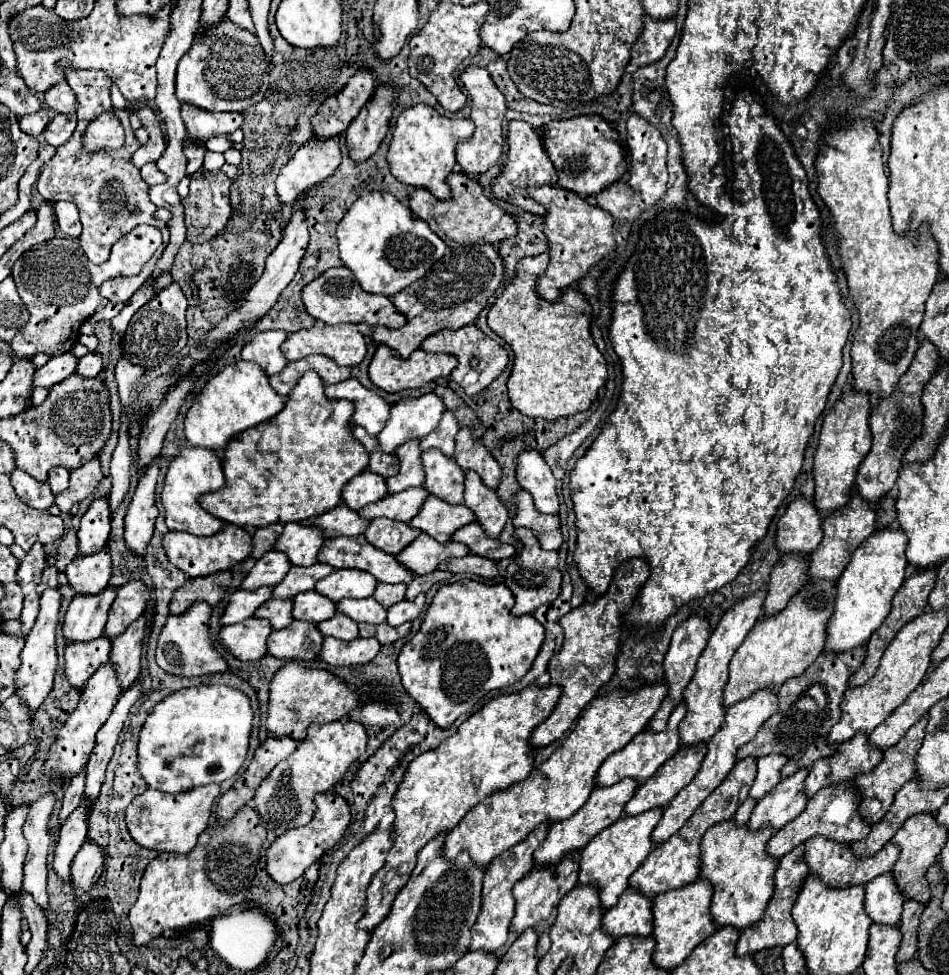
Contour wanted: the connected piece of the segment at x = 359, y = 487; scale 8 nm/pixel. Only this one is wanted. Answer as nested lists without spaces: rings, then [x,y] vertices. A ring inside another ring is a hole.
[[[364,471],[346,483],[342,489],[342,503],[352,511],[360,511],[370,503],[384,499],[384,495],[386,481],[380,475],[368,475],[368,471]]]

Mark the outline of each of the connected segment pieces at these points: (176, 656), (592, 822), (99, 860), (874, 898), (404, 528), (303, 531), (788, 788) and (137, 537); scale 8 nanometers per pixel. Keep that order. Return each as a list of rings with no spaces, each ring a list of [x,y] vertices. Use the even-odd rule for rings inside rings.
[[[198,599],[182,615],[170,615],[166,619],[166,625],[162,627],[162,633],[158,637],[158,647],[156,647],[156,663],[160,669],[180,677],[196,677],[196,675],[226,671],[226,661],[220,657],[220,653],[214,649],[214,645],[208,639],[206,623],[210,619],[210,611],[212,611],[210,605]]]
[[[622,779],[620,783],[616,785],[610,785],[610,787],[596,787],[590,795],[590,799],[586,801],[586,805],[576,813],[572,815],[570,819],[566,819],[566,823],[556,823],[550,827],[544,843],[536,849],[534,853],[534,861],[538,865],[554,865],[558,863],[558,859],[562,859],[568,851],[572,849],[582,849],[586,847],[602,829],[610,827],[614,821],[618,821],[624,813],[624,805],[634,797],[638,789],[638,783],[634,779]]]
[[[86,841],[82,845],[82,851],[72,861],[72,885],[74,885],[74,897],[78,903],[78,909],[82,909],[86,903],[92,901],[88,891],[92,885],[98,883],[102,875],[102,863],[104,863],[104,853],[94,841]]]
[[[894,873],[878,875],[866,885],[866,913],[874,923],[898,925],[902,915],[904,895],[896,885]]]
[[[372,519],[364,531],[364,537],[370,545],[390,555],[398,555],[418,535],[420,531],[414,531],[408,523],[398,523],[392,519]]]
[[[286,523],[284,533],[274,543],[274,549],[286,553],[292,565],[310,567],[318,561],[318,551],[324,541],[324,535],[320,535],[316,527]]]
[[[798,769],[792,777],[782,779],[770,793],[766,793],[764,799],[758,801],[748,827],[758,829],[760,825],[772,825],[778,831],[798,817],[808,803],[808,797],[804,795],[806,777],[808,769]]]
[[[160,457],[154,459],[154,463],[148,467],[148,471],[140,477],[136,493],[134,493],[130,507],[126,511],[124,541],[126,541],[128,549],[138,557],[146,555],[146,547],[152,539],[154,523],[158,517],[158,509],[156,509],[156,501],[154,501],[154,489],[156,489],[160,463],[162,463]]]

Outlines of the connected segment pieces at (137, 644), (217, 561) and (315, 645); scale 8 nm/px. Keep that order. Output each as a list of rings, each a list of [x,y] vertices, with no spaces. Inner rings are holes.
[[[140,617],[122,635],[118,635],[118,639],[112,641],[110,663],[116,667],[116,677],[120,681],[122,691],[132,687],[140,675],[140,651],[142,651],[144,629],[146,621],[144,617]]]
[[[226,523],[222,527],[222,531],[218,531],[216,535],[210,535],[210,537],[194,537],[184,531],[168,531],[164,535],[162,547],[174,567],[184,571],[188,577],[202,577],[202,575],[210,575],[214,571],[230,569],[232,565],[244,561],[252,551],[252,537],[242,527]]]
[[[292,621],[288,627],[280,631],[272,631],[266,643],[266,651],[278,659],[296,659],[296,661],[310,661],[318,657],[322,647],[322,633],[316,625]]]

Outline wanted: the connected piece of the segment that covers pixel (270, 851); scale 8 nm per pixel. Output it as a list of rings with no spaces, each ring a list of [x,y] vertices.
[[[336,793],[316,795],[314,803],[316,803],[316,815],[306,827],[288,829],[284,835],[276,837],[276,841],[270,843],[270,847],[264,851],[266,871],[278,885],[286,885],[286,883],[292,883],[294,879],[298,879],[312,863],[316,863],[324,855],[324,851],[332,849],[342,839],[342,835],[350,823],[350,807],[340,795],[336,795]]]

